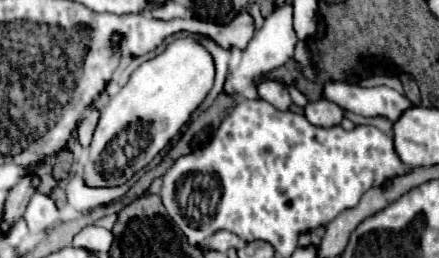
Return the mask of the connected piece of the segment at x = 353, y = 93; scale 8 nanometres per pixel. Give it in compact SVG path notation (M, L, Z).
M328 80L322 86L322 98L338 104L344 110L350 110L360 116L382 114L388 120L396 120L408 106L408 98L398 94L392 88L360 88L342 80Z

